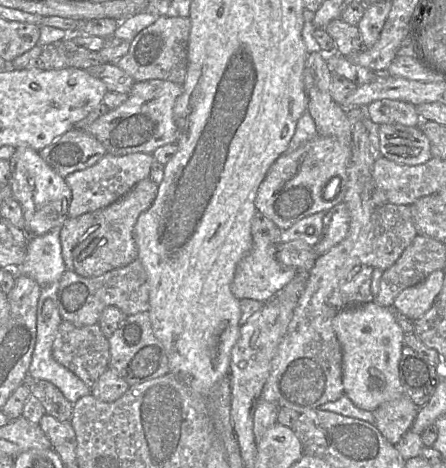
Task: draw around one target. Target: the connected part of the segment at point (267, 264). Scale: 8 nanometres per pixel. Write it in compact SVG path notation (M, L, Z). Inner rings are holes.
M254 243L252 249L238 262L231 284L231 291L236 298L255 299L264 303L297 275L295 268L283 266L277 260L277 247L276 243Z

